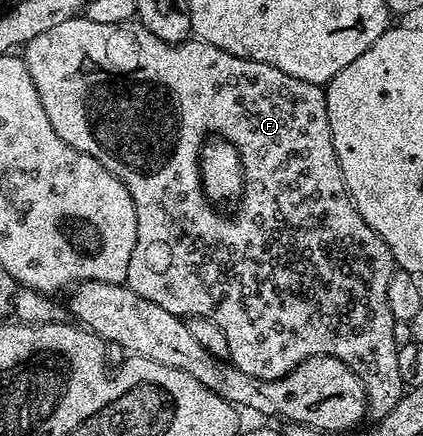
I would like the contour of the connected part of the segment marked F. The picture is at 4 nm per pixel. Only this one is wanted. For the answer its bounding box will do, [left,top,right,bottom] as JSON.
[24,16,404,419]

